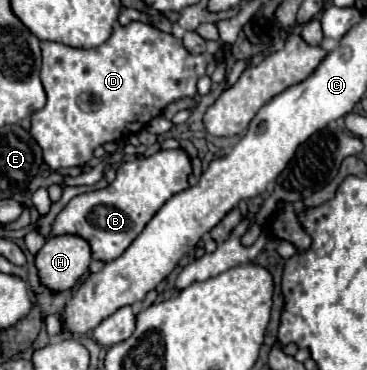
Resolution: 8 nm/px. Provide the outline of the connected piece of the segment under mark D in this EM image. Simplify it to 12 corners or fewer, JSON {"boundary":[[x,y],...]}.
{"boundary":[[140,21],[44,41],[30,133],[52,169],[196,95],[208,59]]}

